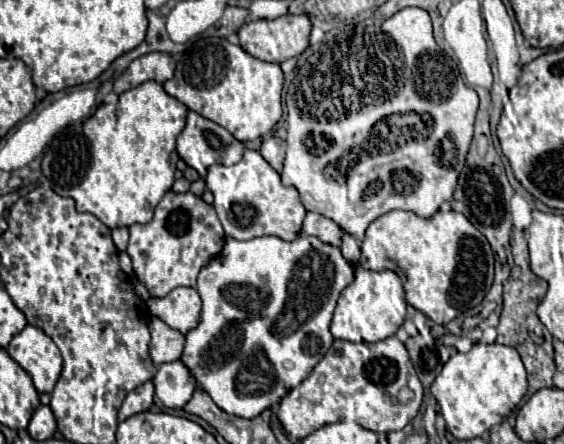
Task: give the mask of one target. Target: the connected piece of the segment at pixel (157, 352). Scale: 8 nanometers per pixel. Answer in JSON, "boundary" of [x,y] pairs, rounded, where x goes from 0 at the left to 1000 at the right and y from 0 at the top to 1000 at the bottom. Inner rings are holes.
{"boundary":[[[270,714],[266,723],[266,804],[273,813],[273,822],[284,818],[301,818],[301,813],[316,813],[323,804],[323,786],[326,786],[326,755],[316,750],[312,741],[301,741],[287,718]]]}

